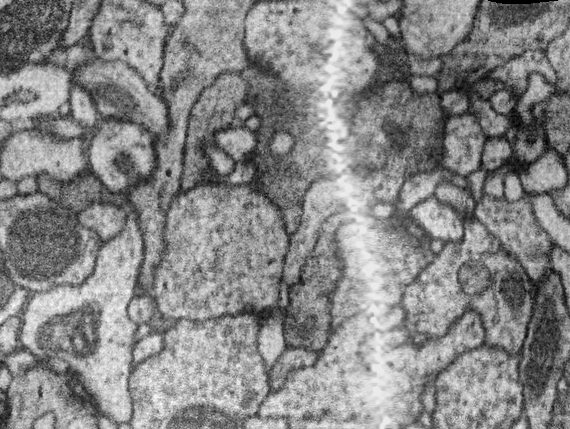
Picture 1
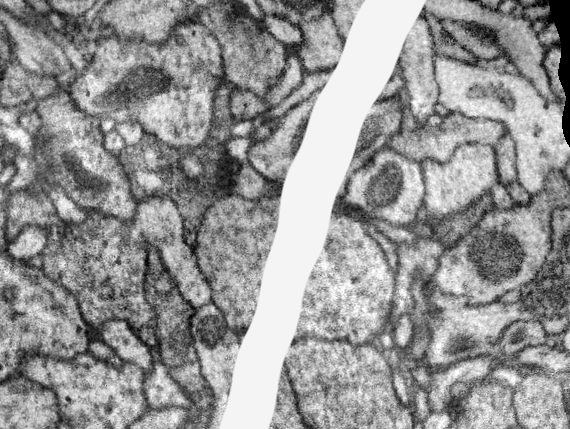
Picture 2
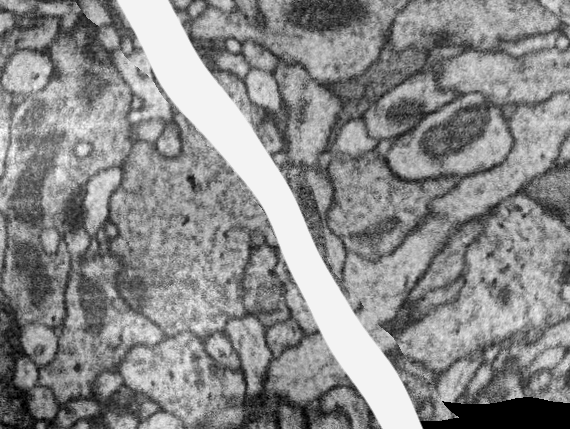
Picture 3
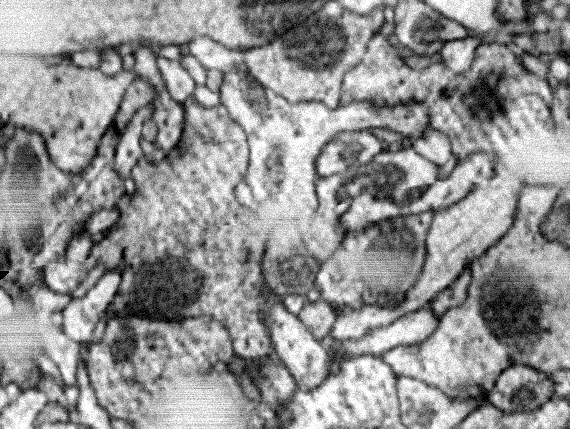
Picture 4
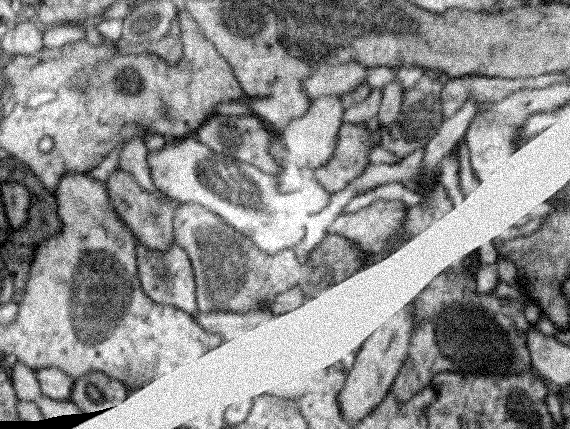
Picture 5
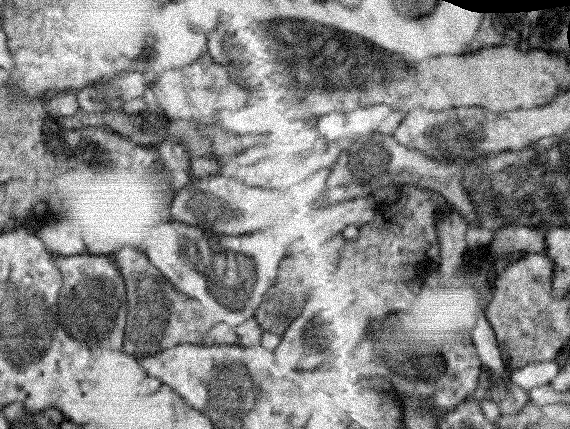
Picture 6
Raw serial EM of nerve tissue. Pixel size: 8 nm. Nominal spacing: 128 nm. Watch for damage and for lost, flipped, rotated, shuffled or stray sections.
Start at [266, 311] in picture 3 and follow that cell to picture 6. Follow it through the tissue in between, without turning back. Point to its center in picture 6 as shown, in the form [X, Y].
[281, 304]

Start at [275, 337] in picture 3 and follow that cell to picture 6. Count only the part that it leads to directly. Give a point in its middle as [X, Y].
[220, 334]

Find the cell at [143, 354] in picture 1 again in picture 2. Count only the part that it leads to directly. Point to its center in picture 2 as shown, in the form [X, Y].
[400, 384]

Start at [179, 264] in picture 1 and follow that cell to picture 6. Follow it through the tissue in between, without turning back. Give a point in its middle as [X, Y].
[159, 317]

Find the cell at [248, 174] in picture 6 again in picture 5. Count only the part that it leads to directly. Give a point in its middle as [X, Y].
[352, 158]

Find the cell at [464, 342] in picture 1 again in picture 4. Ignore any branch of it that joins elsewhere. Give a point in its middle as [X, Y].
[363, 396]

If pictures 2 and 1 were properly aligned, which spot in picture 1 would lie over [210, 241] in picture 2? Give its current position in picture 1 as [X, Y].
[273, 220]

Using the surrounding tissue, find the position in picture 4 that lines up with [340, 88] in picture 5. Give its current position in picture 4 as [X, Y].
[236, 72]

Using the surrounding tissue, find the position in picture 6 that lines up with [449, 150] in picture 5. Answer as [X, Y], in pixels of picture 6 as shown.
[406, 196]

